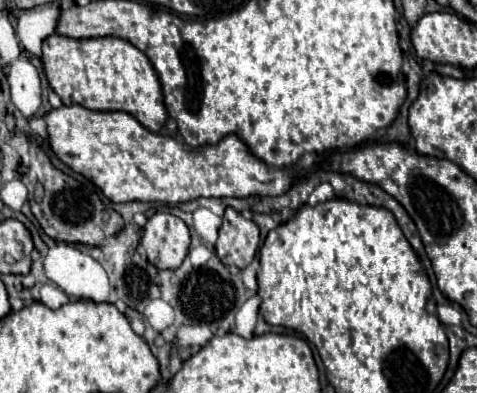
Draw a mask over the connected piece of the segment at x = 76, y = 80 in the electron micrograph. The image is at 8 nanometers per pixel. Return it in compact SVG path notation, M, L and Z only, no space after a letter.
M53 34L43 44L43 70L49 86L65 106L79 104L89 110L123 110L135 116L147 130L159 132L167 120L161 82L149 58L121 38L67 38Z

